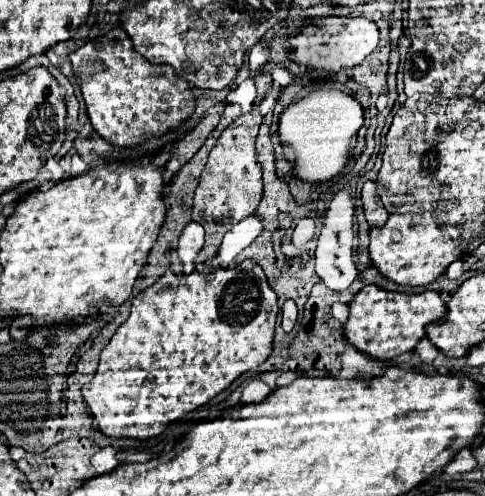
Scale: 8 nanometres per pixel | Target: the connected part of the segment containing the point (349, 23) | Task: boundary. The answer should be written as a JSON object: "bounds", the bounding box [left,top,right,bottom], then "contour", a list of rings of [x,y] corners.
{"bounds":[285,18,379,72],"contour":[[[323,18],[321,24],[311,23],[285,42],[289,60],[305,64],[313,70],[339,72],[359,66],[379,44],[379,30],[371,20],[365,18]]]}

